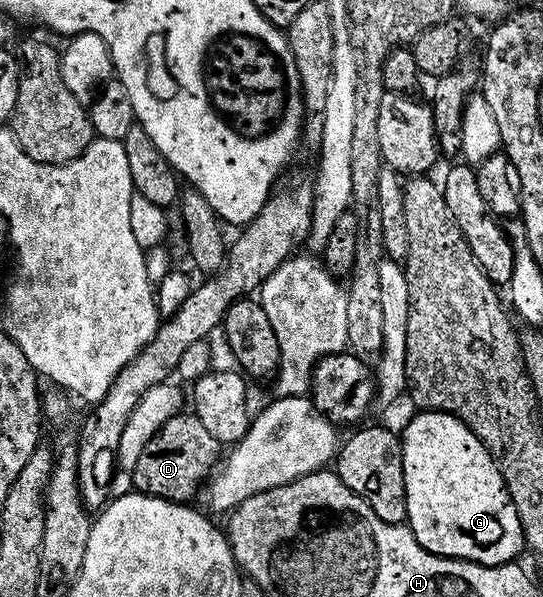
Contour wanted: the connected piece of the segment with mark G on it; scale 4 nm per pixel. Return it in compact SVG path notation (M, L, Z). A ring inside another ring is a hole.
M419 411L401 434L407 519L415 538L438 557L457 557L460 561L477 561L480 565L505 565L516 560L524 548L523 528L503 482L497 463L487 448L469 431L461 419L451 413Z

